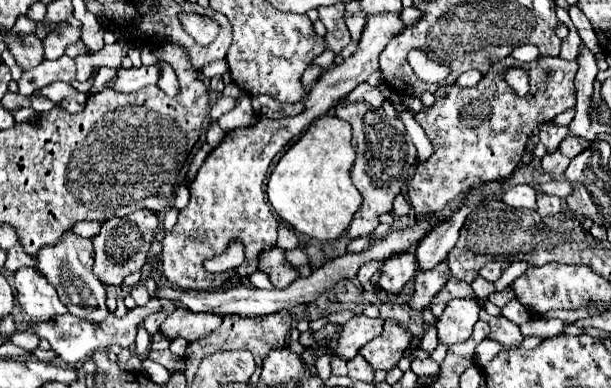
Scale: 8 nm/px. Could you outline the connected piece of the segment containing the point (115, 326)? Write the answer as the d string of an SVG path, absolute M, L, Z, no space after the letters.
M150 300L144 308L134 308L128 316L124 318L114 318L114 316L108 316L104 322L88 322L88 320L80 320L72 314L64 314L64 316L56 316L54 320L44 320L44 322L30 322L26 326L28 332L36 334L38 338L44 338L50 342L52 350L64 360L64 362L70 362L70 364L76 364L76 362L82 362L86 358L90 358L96 350L104 350L104 348L110 348L114 344L118 344L120 348L132 348L134 346L134 340L136 340L136 328L138 324L150 314L150 312L156 312L160 310L160 302L158 300Z

